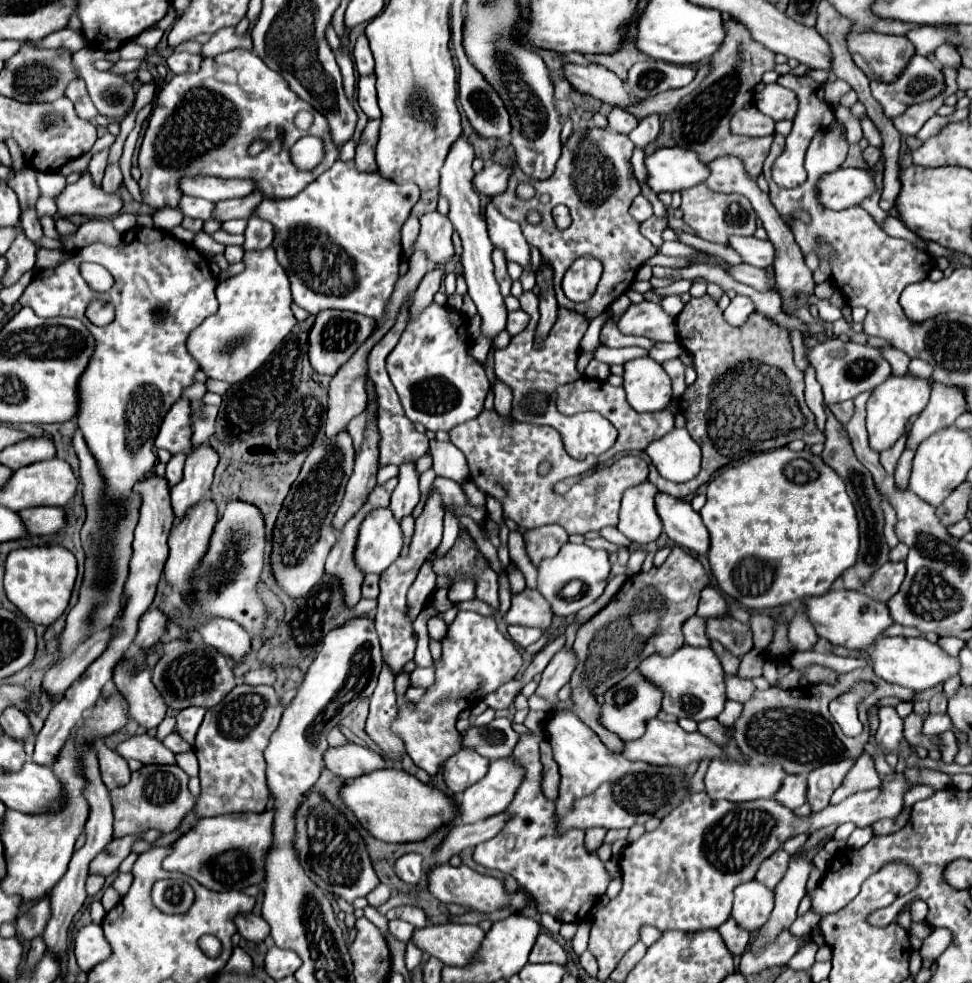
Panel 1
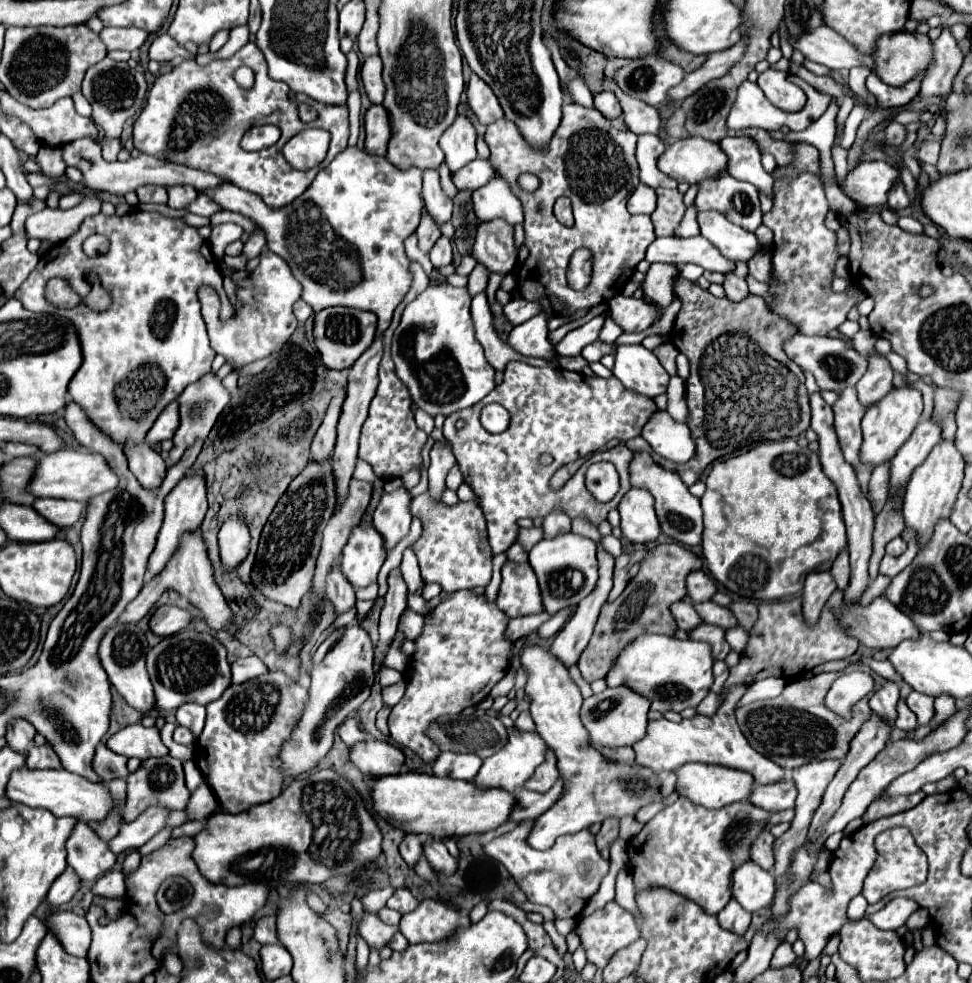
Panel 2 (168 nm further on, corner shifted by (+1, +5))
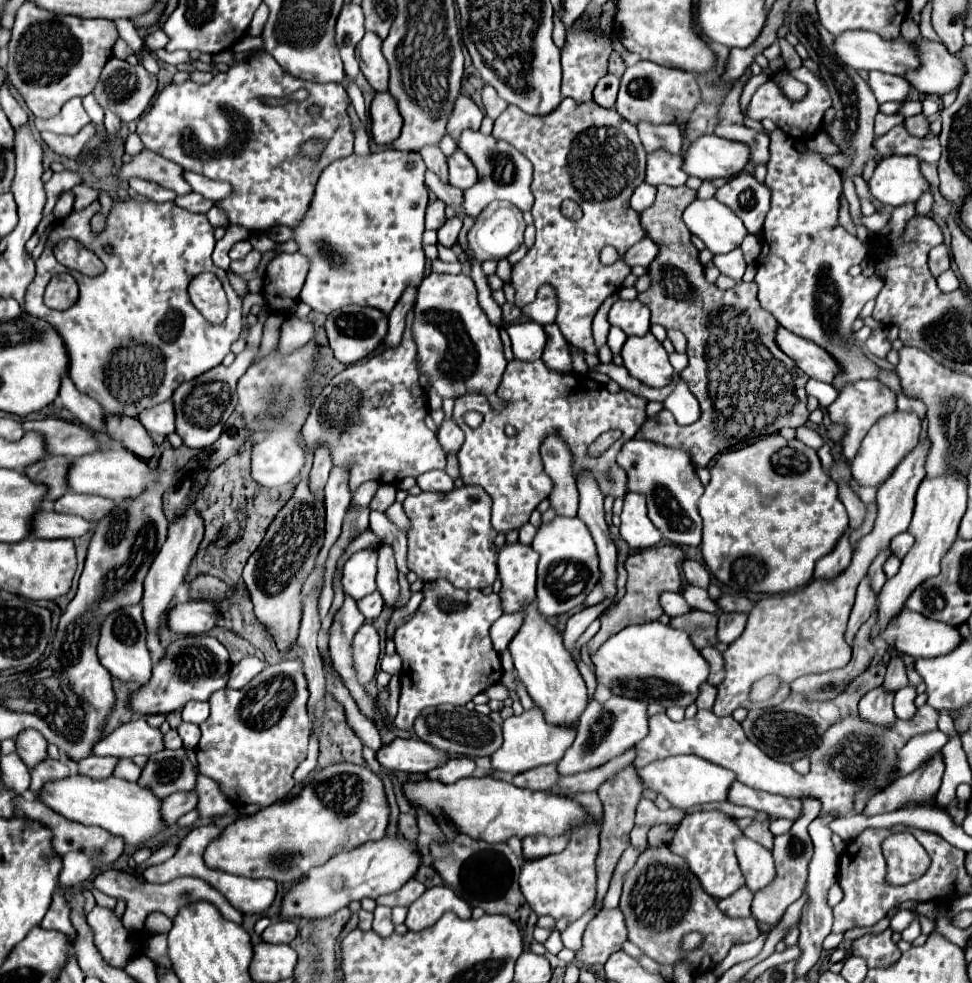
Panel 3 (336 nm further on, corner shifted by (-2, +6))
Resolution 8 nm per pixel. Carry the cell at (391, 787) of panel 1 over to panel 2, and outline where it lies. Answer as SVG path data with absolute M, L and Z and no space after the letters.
M407 772L407 774L391 774L391 776L375 778L373 804L377 814L381 814L387 822L395 822L395 826L403 832L431 834L435 838L451 838L451 836L467 836L467 834L485 834L489 830L503 826L509 820L513 808L517 806L517 798L515 794L509 794L501 788L479 788L475 782L467 782L467 780Z

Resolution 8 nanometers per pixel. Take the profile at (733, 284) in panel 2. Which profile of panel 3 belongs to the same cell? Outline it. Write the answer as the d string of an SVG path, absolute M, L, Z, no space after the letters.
M734 249L734 251L726 253L726 255L714 255L712 261L720 269L722 275L732 277L736 283L742 281L742 275L744 275L744 269L746 269L746 261L744 261L740 249Z

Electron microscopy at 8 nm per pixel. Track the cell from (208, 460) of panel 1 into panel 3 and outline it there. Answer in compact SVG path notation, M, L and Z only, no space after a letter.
M196 509L186 511L180 517L174 517L174 521L168 527L168 537L166 543L162 545L160 553L156 555L146 581L144 581L144 597L142 597L142 607L144 607L144 621L148 631L158 631L160 627L160 617L166 615L168 611L168 603L174 597L174 591L178 589L178 585L184 581L188 565L198 549L202 541L202 517L198 517Z

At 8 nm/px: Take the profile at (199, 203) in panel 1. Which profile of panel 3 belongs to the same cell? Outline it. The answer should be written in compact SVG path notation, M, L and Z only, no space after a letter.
M144 149L140 155L136 155L132 159L132 163L122 165L118 171L118 179L120 181L130 181L132 177L140 177L140 179L148 179L154 181L166 189L172 189L176 195L184 195L184 193L192 193L190 183L186 183L186 179L182 177L182 167L162 159L160 155Z

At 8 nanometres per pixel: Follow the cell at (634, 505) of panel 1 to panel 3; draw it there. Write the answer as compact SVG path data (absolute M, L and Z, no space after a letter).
M626 493L620 519L620 535L632 549L646 549L662 539L646 513L646 497L640 493Z

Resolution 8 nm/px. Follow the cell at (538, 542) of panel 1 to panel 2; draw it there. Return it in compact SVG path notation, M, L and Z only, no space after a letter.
M557 506L555 510L551 510L551 512L545 516L543 530L545 530L545 536L565 534L565 532L571 530L571 520L569 520L569 516L565 514L565 510Z

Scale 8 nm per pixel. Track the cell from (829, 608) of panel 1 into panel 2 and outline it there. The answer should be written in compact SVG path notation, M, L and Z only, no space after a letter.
M885 596L877 598L875 602L871 602L869 606L843 606L843 612L839 614L839 622L841 626L847 628L847 632L851 636L855 636L863 646L867 648L877 648L877 650L893 650L895 646L899 646L903 640L917 640L921 638L921 630L917 628L917 624L903 614L897 606L893 606Z

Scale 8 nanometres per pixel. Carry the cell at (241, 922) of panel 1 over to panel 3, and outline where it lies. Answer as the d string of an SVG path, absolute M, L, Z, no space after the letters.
M290 919L272 923L264 929L262 941L266 941L266 943L290 943L296 937L296 929L298 929L296 923Z

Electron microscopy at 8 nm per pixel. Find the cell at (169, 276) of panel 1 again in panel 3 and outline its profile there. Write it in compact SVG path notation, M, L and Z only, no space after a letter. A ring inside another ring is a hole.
M94 201L86 209L72 211L54 223L54 231L48 237L44 253L36 261L36 277L26 289L24 309L26 313L40 317L58 329L70 355L68 377L74 381L80 393L94 397L102 405L104 415L124 415L124 417L138 419L138 413L142 413L142 409L150 409L154 405L160 405L172 399L172 393L178 385L192 381L194 377L222 363L222 359L230 351L230 345L240 337L240 331L242 331L242 297L238 297L236 291L232 289L226 271L218 269L210 259L214 249L214 233L212 233L214 229L208 223L206 215L196 215L186 209L180 209L172 201L170 203L120 201L108 213L108 229L102 233L94 233L90 227L90 221L98 211L100 211L100 203ZM62 239L76 239L86 249L96 253L104 261L106 271L94 277L92 279L94 283L90 285L84 285L86 275L82 275L78 303L66 311L54 311L42 303L44 291L40 289L46 289L46 283L50 281L52 275L66 273L68 269L60 265L54 257L54 245ZM102 243L110 243L112 253L104 253ZM202 271L214 271L224 283L226 295L230 297L228 317L220 325L208 323L188 297L188 283Z

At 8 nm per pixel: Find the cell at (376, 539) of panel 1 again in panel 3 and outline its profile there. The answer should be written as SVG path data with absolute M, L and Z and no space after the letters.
M360 549L350 555L350 559L344 563L342 577L342 587L346 595L358 601L376 591L376 559L376 549Z

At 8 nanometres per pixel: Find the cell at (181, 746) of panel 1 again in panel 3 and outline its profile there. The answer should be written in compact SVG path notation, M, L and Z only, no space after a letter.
M182 723L178 727L178 735L182 737L186 749L194 749L198 745L198 741L200 741L200 727L194 725L194 723Z

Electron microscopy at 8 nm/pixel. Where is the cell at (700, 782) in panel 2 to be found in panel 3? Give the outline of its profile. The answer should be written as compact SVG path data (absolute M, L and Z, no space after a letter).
M676 755L676 757L662 759L662 761L654 761L646 767L642 767L638 771L638 775L642 777L646 787L664 795L672 803L672 807L680 807L680 809L706 805L706 803L714 803L714 801L726 801L730 785L736 781L734 773L730 773L728 769L718 767L710 761L704 761L694 755Z

